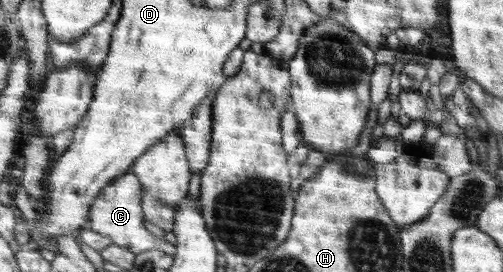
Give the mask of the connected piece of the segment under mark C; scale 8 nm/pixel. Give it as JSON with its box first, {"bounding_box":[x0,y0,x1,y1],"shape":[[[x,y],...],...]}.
{"bounding_box":[88,169,176,256],"shape":[[[132,169],[126,170],[126,174],[116,178],[114,182],[107,186],[98,194],[94,206],[90,206],[88,214],[90,229],[108,236],[114,244],[130,249],[135,255],[146,250],[162,250],[170,256],[176,254],[176,246],[166,241],[164,237],[158,237],[144,225],[145,217],[141,206],[141,183]]]}

